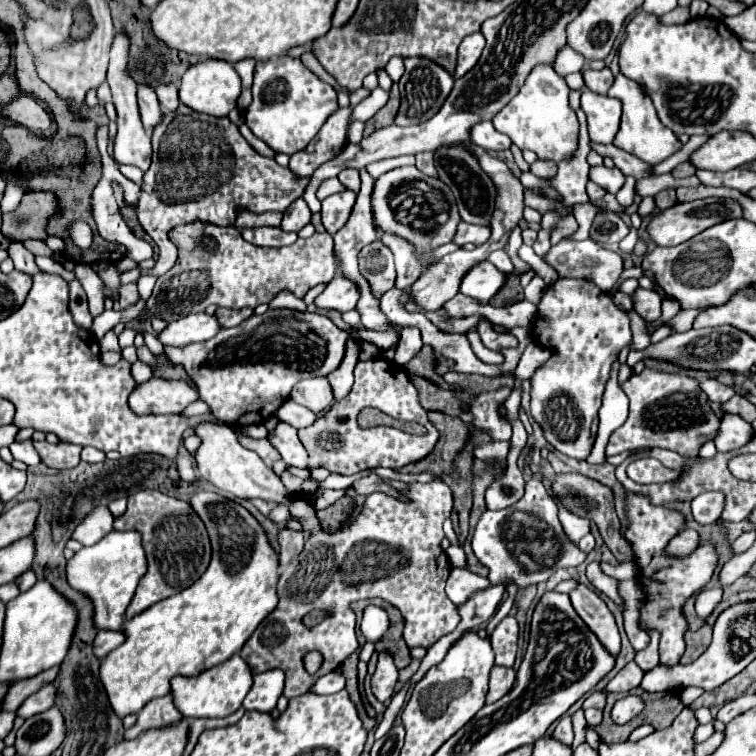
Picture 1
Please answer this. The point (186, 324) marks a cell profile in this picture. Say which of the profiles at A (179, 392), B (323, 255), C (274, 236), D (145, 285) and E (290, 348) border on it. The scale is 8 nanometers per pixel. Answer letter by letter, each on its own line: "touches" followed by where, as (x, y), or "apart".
A: apart
B: touches (185, 316)
C: apart
D: apart
E: touches (193, 342)

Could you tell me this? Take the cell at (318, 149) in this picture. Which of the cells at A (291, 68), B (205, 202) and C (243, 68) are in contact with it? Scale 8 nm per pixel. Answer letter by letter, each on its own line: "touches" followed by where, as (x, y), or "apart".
A: touches (315, 135)
B: touches (297, 173)
C: apart

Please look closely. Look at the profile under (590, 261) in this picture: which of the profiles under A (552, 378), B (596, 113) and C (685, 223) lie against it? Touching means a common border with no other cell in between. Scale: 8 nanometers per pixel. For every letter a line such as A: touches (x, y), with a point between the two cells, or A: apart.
A: touches (588, 280)
B: apart
C: apart

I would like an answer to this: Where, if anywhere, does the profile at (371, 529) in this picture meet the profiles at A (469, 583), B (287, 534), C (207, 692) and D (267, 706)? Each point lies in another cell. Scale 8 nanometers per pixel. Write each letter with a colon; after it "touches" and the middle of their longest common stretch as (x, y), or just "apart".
A: touches (445, 591)
B: touches (299, 553)
C: touches (246, 661)
D: touches (275, 668)

